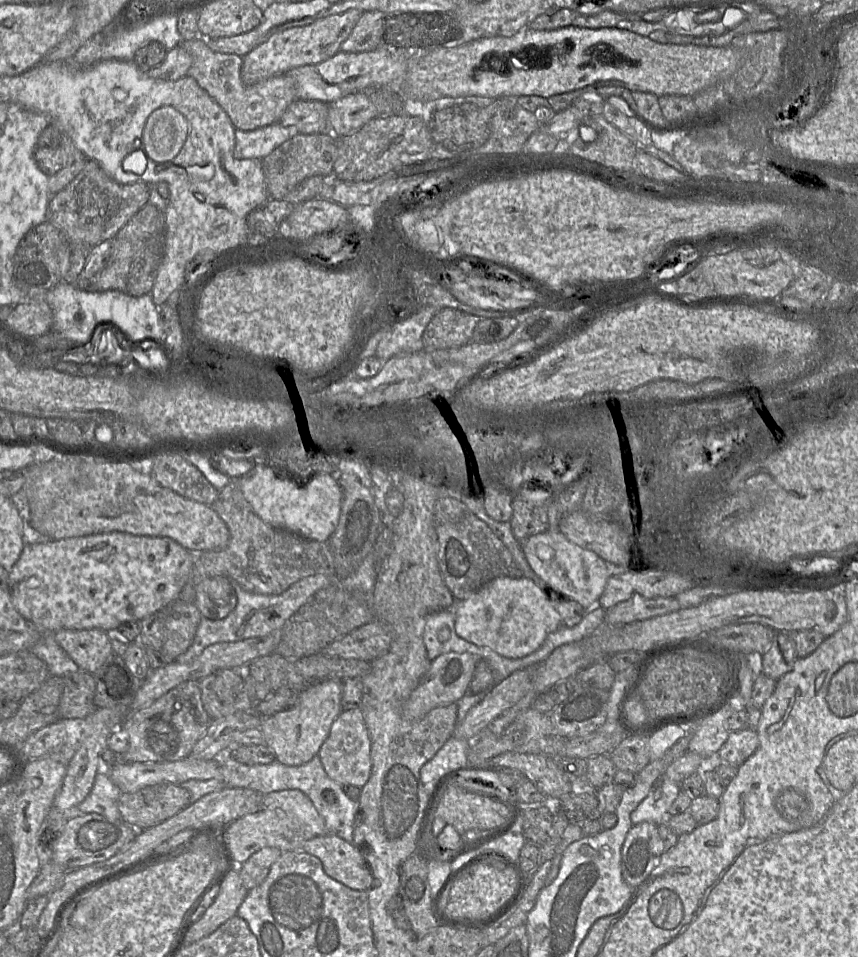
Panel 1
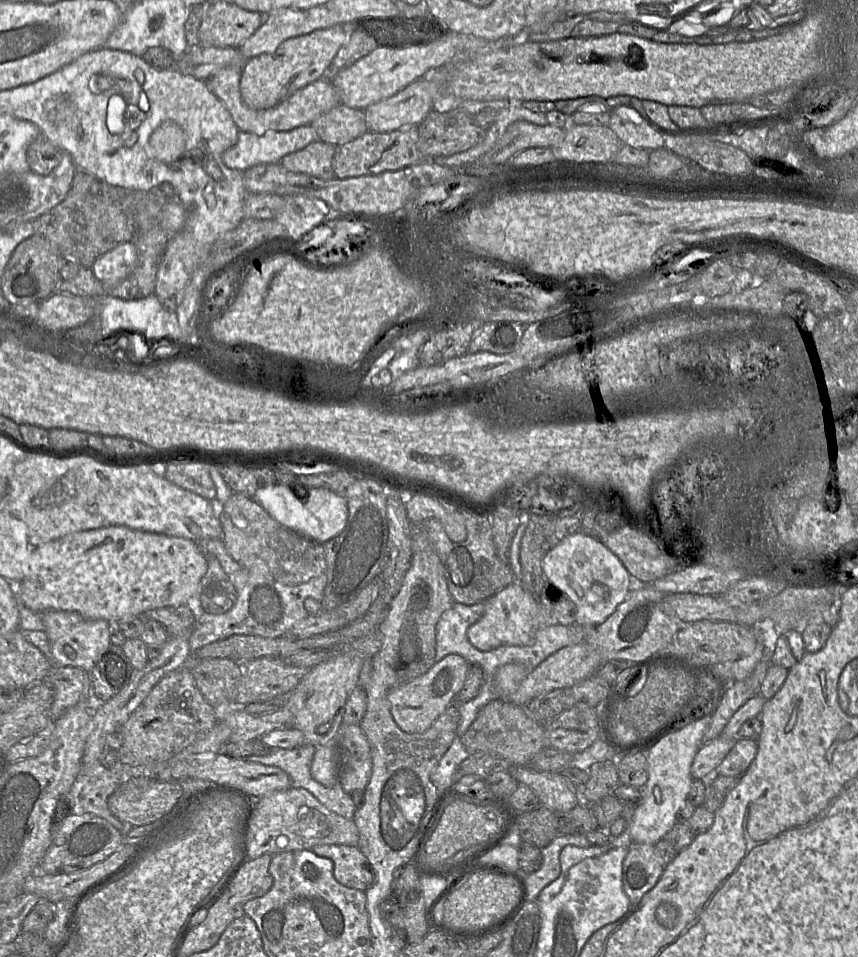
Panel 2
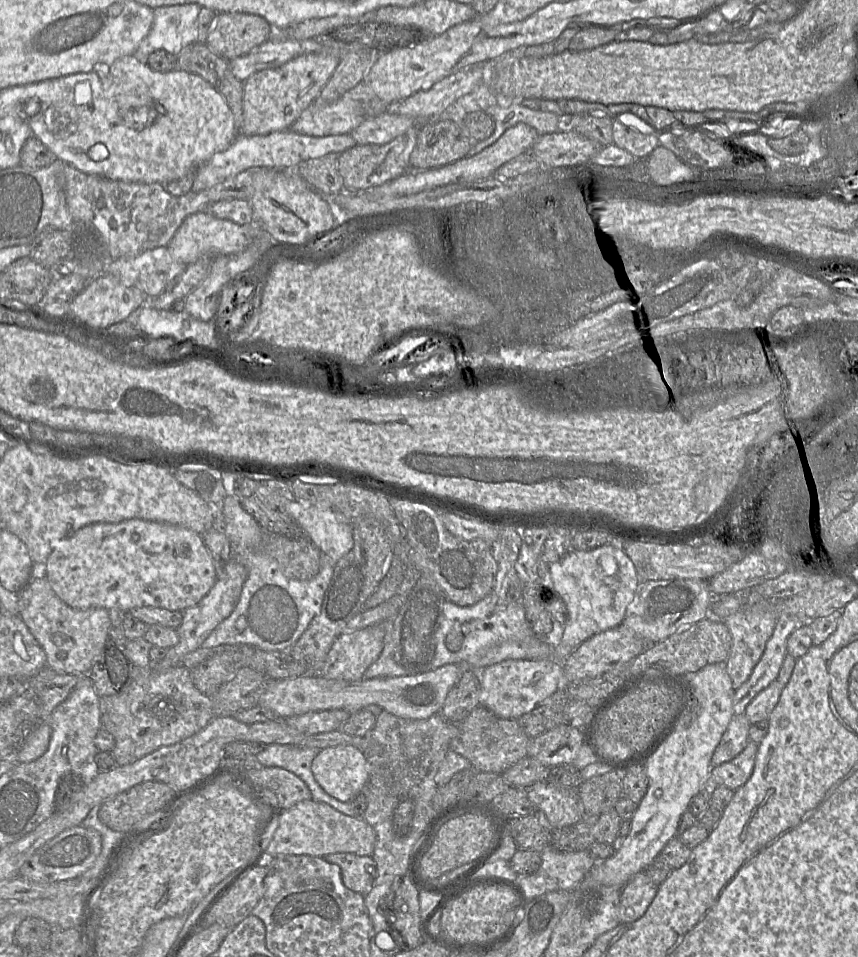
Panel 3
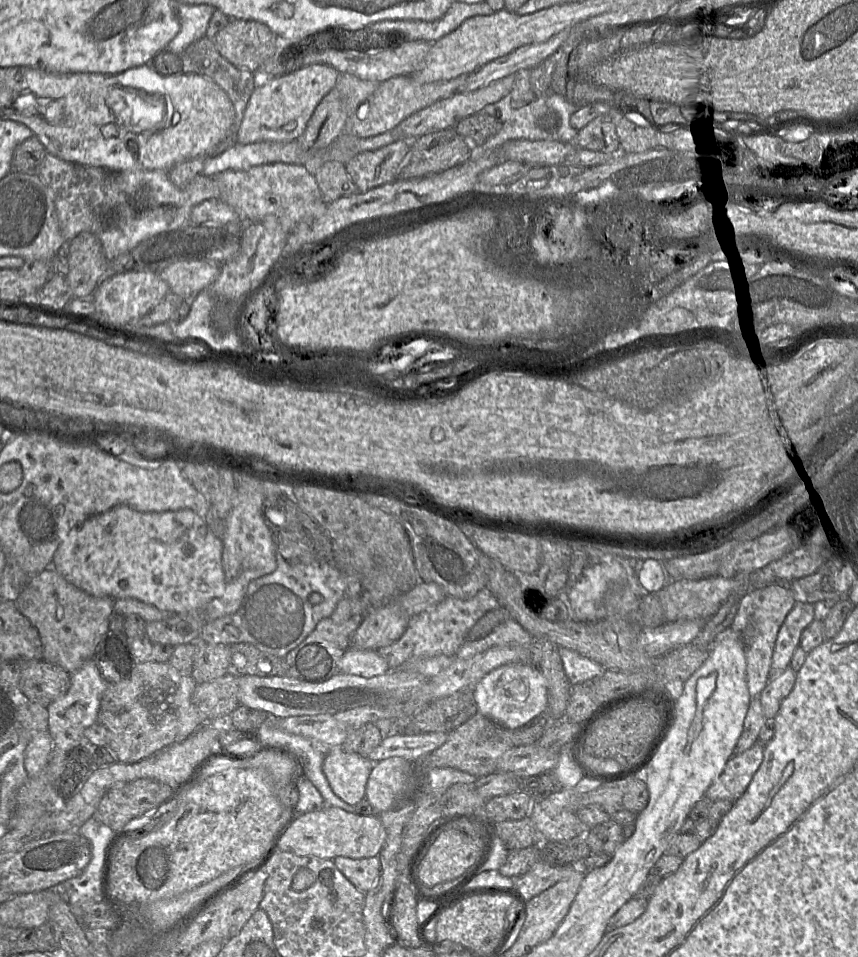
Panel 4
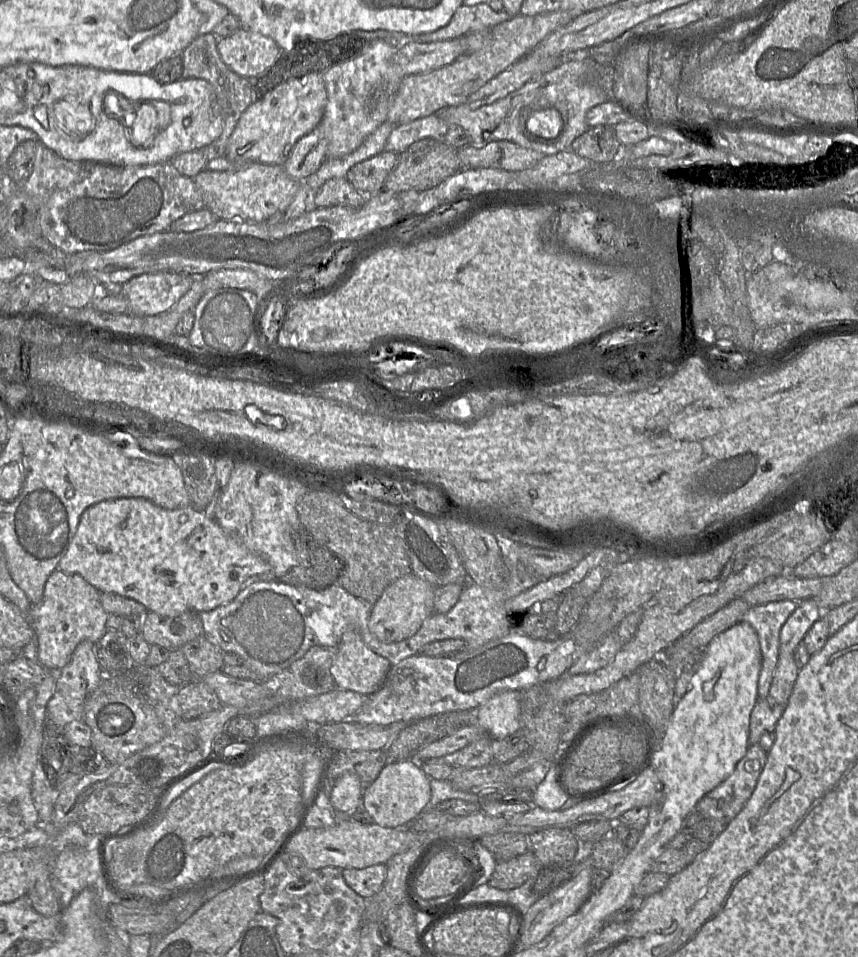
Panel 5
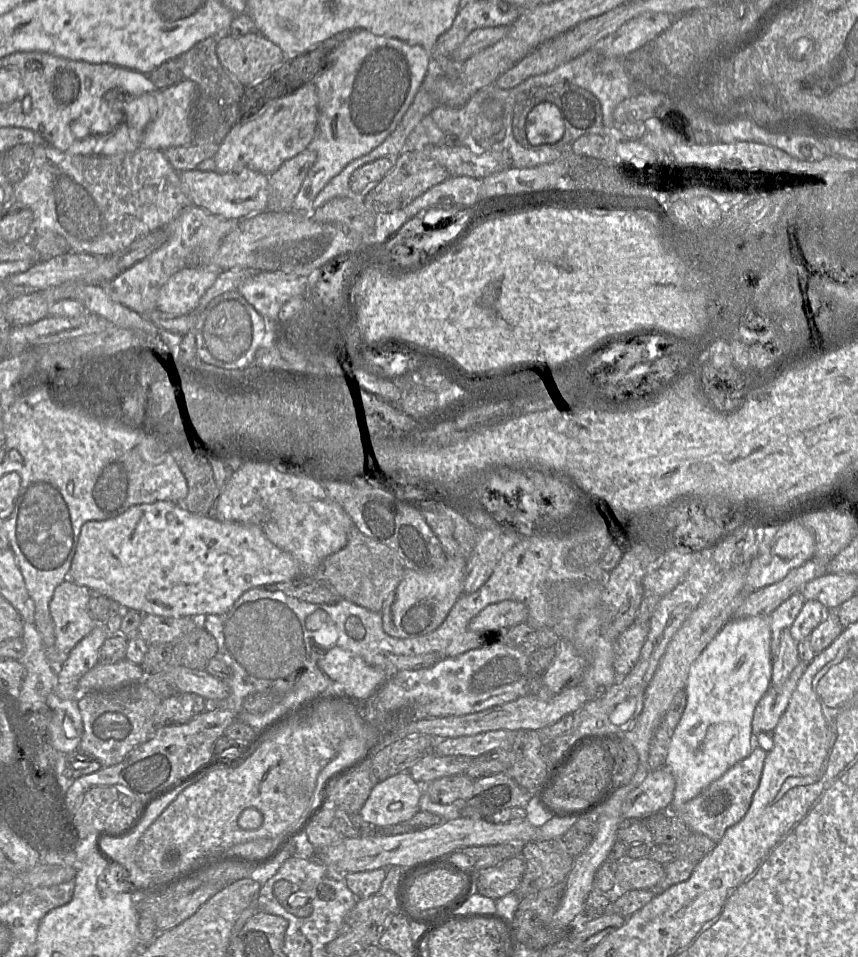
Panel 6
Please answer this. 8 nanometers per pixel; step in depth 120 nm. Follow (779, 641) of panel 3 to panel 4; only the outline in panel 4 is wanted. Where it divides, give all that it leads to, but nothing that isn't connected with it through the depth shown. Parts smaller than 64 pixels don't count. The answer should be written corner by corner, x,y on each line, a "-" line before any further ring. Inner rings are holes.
796,602
778,632
772,655
770,677
780,675
789,666
792,656
799,646
803,630
818,616
820,616
818,606

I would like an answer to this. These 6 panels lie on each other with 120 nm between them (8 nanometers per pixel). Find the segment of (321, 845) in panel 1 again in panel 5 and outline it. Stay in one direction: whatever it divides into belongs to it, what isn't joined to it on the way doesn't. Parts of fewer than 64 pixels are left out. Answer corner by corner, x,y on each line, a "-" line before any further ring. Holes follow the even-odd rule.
378,864
363,869
344,869
343,877
347,885
364,899
377,894
387,876
386,864

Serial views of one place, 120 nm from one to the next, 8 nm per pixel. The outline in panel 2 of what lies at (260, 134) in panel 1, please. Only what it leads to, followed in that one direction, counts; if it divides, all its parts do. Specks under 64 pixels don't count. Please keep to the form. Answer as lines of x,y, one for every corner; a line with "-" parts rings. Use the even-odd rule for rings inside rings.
311,125
289,131
270,130
263,135
239,131
237,143
223,154
222,160
230,169
245,171
259,164
279,163
287,154
318,140

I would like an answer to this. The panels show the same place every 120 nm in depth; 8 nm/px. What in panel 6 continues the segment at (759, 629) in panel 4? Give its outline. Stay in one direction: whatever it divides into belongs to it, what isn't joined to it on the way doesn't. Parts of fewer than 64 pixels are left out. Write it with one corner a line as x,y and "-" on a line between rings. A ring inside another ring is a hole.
799,593
792,595
767,616
771,629
771,653
773,659
778,653
782,632
790,628
805,602
806,600

